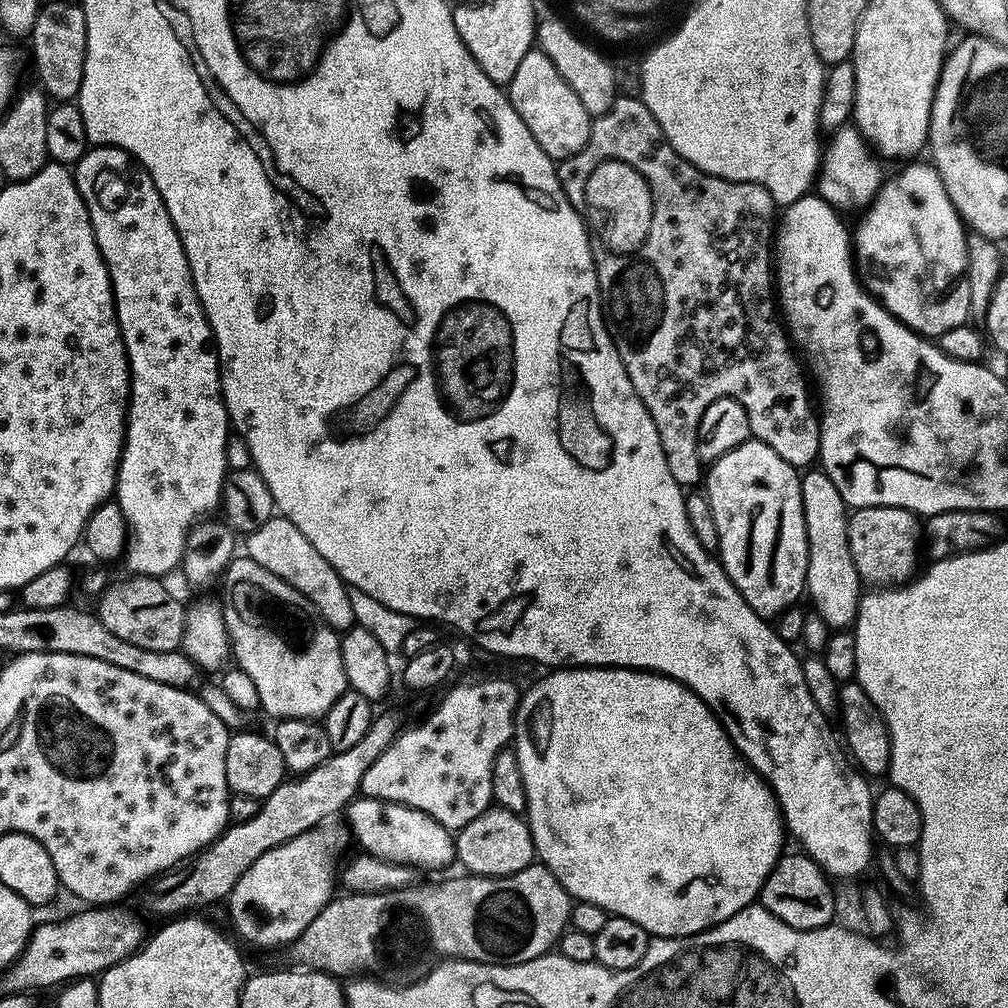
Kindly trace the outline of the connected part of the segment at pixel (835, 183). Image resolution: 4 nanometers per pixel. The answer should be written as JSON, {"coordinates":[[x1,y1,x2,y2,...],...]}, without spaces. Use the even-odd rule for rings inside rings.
{"coordinates":[[854,126,835,129,832,141,827,141,822,152,820,171,814,185,815,191,831,208,841,214,847,212,863,213,872,203,884,185,886,172,880,169,881,161,864,136],[877,160,877,161,876,161]]}

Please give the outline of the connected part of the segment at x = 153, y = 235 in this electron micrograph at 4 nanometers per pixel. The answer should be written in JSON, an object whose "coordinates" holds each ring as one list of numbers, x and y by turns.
{"coordinates":[[92,146,85,151,84,155,74,165,76,185,86,202,86,210,90,214,90,222,94,230,94,238,100,247,102,258,108,267,108,273,112,279,112,299,116,301,116,321,120,327,120,333,124,339,124,349,128,355,128,375,130,377,130,395,128,397,128,419,124,425,124,448,120,452,120,465,116,471,116,491,114,502,124,515,124,527,126,529,126,551,122,560,128,563,128,572,137,576,154,576,157,578,167,577,167,572,172,572,181,567,184,559,184,543,188,537,192,525,201,518,221,507,220,495,224,489,224,478,230,469,227,460,227,442,230,435,230,421,228,411,224,405,224,399,220,393,220,357,216,354,216,345,212,339,212,328,208,324,208,315,204,313,204,307,196,293,196,287,192,281,192,271,188,265,188,256,180,241,178,230,154,186,154,182,148,177,148,173,132,159,128,153,120,148,107,146]]}

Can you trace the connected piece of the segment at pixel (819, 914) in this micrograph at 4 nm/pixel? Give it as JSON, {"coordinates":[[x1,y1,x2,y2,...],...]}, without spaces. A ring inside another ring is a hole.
{"coordinates":[[784,854,760,887,758,900,766,910,770,910,770,914,774,914,774,918,786,922,786,926,794,930,809,932,815,928,826,928,833,923,835,914,834,888,828,883,829,877,809,856]]}

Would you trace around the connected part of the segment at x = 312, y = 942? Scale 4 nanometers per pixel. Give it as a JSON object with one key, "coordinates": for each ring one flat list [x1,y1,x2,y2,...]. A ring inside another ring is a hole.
{"coordinates":[[533,862,528,867,518,870,512,876,473,876,471,874,459,874,453,880,444,880,441,884,419,884,413,882,407,884,405,888,391,888,385,892,353,892,351,894,337,895,328,901,328,905,302,930,302,934,294,941,296,956,301,960,301,965,307,966,312,970,329,973,337,978,348,978,353,974,360,974,365,968,365,973,371,974,376,978,387,978,392,982,411,982,423,978,428,973,429,968,433,967,441,960,449,958,454,960,477,960,483,964,521,964,530,962,534,958,545,955,548,948,559,941,560,936,569,927,572,918,573,897,569,896,568,891,554,878,554,874,543,864]]}

